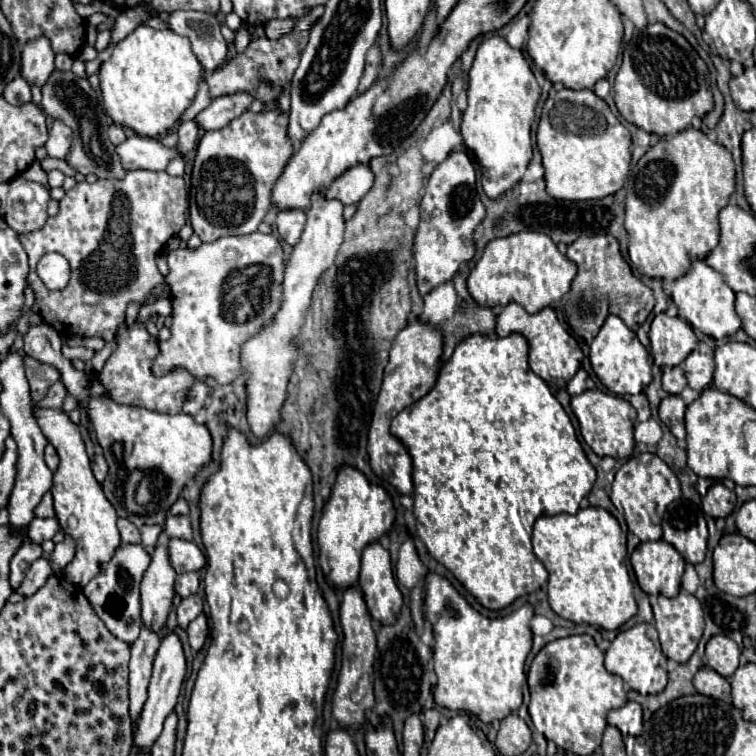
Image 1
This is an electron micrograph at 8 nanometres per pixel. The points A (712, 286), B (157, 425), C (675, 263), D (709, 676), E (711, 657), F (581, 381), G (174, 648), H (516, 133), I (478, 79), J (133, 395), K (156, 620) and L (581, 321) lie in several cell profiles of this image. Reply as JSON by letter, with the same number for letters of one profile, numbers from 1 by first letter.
{"A":1,"B":2,"C":3,"D":4,"E":5,"F":6,"G":7,"H":8,"I":8,"J":9,"K":10,"L":11}

